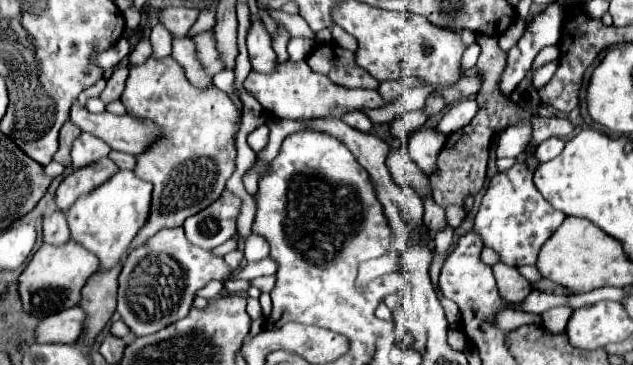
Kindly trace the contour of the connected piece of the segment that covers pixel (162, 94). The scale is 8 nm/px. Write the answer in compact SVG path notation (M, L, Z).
M172 55L162 59L150 57L142 65L130 65L120 101L130 115L152 119L166 133L150 151L138 155L134 173L154 183L154 191L148 221L126 251L126 255L130 255L130 251L142 247L142 243L158 231L182 225L184 219L206 209L220 197L226 181L236 169L234 137L240 123L240 111L224 91L216 87L206 91L196 89L184 77L184 69Z

